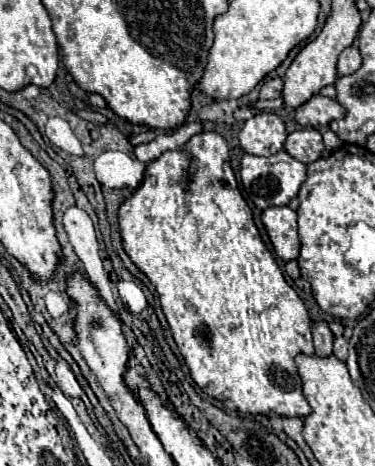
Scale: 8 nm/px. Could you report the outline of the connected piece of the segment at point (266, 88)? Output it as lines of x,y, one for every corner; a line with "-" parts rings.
275,77
275,79
269,79
263,83
259,97
261,99
277,99
277,97
281,97
281,91
283,91
283,81
279,77

